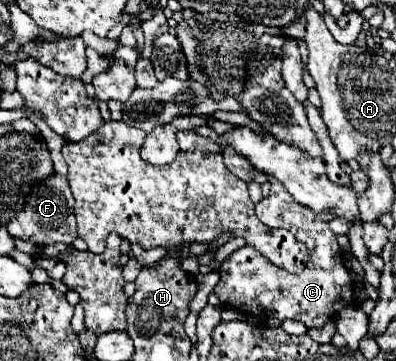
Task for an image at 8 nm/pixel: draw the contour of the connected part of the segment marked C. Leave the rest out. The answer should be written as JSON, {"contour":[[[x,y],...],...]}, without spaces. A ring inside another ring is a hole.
{"contour":[[[269,177],[269,183],[271,183],[271,195],[269,197],[263,197],[257,205],[255,205],[255,215],[259,217],[259,221],[263,223],[263,221],[267,221],[267,223],[271,223],[271,227],[285,227],[287,231],[291,231],[293,235],[299,235],[299,239],[303,239],[305,241],[305,245],[307,245],[307,251],[309,251],[309,261],[307,261],[307,265],[305,265],[305,269],[301,271],[301,273],[287,273],[287,271],[283,271],[283,269],[279,269],[277,265],[273,265],[267,257],[263,257],[259,251],[255,251],[255,249],[251,249],[249,245],[245,245],[245,247],[241,247],[241,249],[237,249],[237,251],[233,251],[225,261],[223,261],[223,265],[221,265],[221,269],[219,269],[219,275],[221,275],[221,279],[219,279],[219,283],[215,285],[215,289],[213,289],[213,293],[219,297],[219,301],[223,303],[223,305],[227,305],[227,307],[233,307],[233,309],[237,309],[237,311],[243,311],[243,313],[249,313],[249,315],[255,315],[255,317],[277,317],[277,319],[293,319],[293,321],[301,321],[301,323],[305,323],[307,327],[323,327],[329,319],[333,319],[333,317],[337,317],[339,315],[339,311],[341,309],[345,309],[347,305],[351,305],[351,301],[355,301],[353,299],[353,281],[351,281],[351,275],[349,275],[349,271],[343,267],[343,255],[341,255],[341,249],[339,249],[339,243],[337,243],[337,237],[335,237],[335,233],[327,227],[327,223],[329,223],[329,219],[331,219],[331,213],[321,213],[321,215],[313,215],[311,213],[311,209],[307,209],[307,207],[303,207],[303,205],[299,205],[289,193],[287,193],[287,189],[283,189],[283,185],[279,185],[277,181],[271,181],[271,177]]]}

